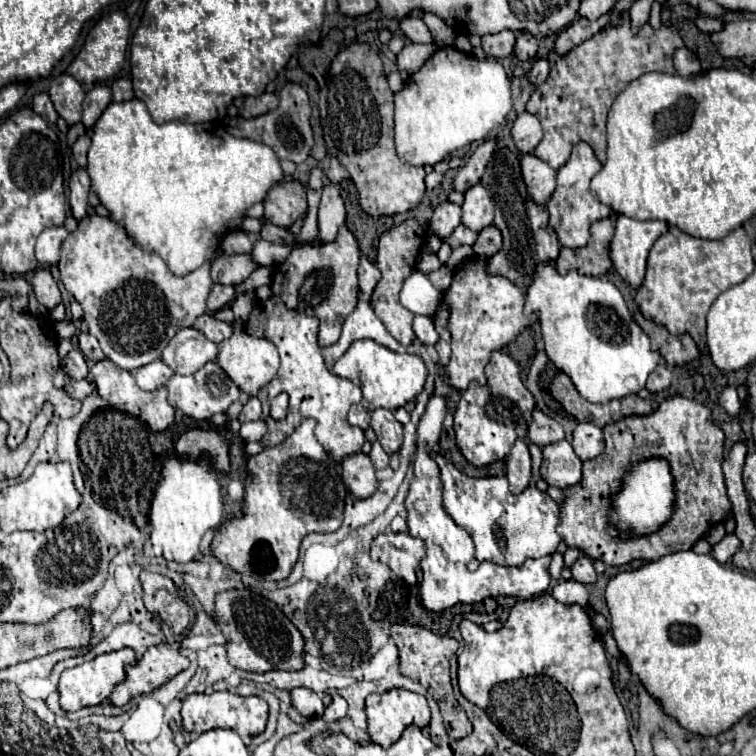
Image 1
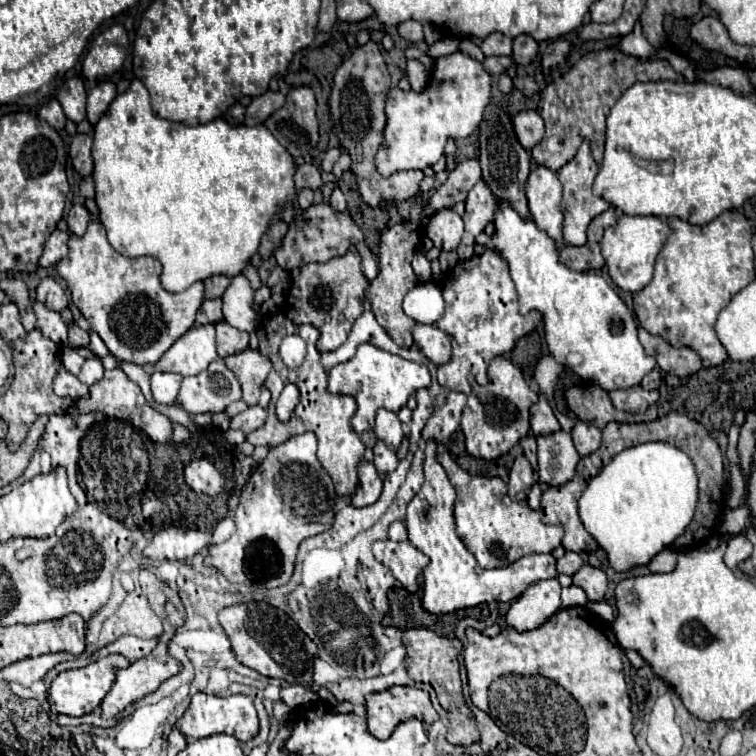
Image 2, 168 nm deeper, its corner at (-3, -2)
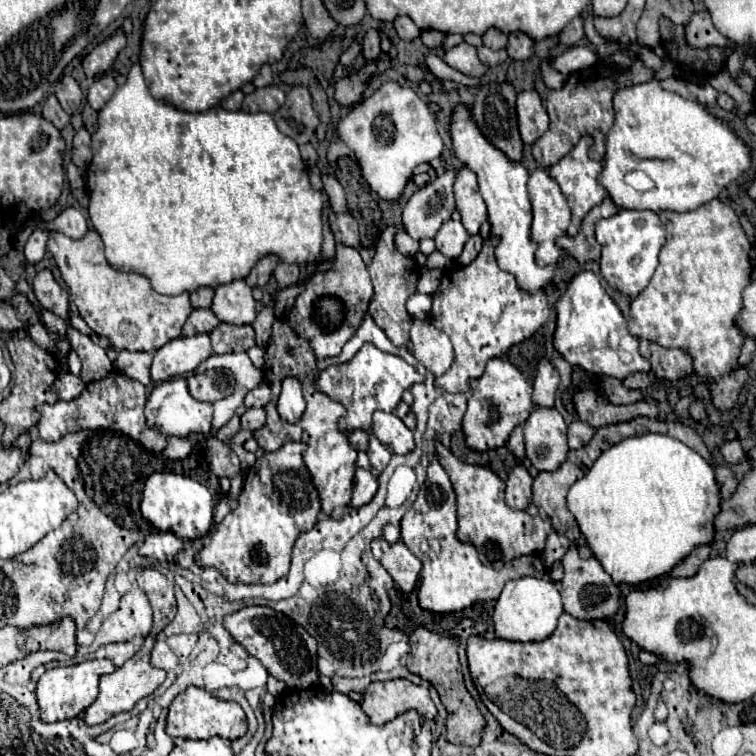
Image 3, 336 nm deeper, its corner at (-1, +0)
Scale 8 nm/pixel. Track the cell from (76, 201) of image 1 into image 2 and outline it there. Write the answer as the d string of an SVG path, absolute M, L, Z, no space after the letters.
M77 204L69 210L67 214L67 226L69 232L75 236L83 236L90 221L90 213L83 204Z

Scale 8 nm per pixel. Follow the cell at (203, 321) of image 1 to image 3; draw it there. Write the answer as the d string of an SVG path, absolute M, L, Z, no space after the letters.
M219 324L213 332L209 332L209 338L215 354L227 354L233 350L251 348L255 344L255 330L251 326Z

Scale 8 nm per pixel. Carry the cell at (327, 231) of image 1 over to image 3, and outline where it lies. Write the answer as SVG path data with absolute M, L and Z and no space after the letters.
M323 176L323 188L325 194L329 198L329 204L333 208L333 212L347 212L347 204L345 204L345 192L341 188L341 184L333 178L333 176Z

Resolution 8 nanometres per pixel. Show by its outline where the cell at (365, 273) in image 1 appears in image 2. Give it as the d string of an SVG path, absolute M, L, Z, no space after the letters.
M313 204L311 208L307 208L307 220L305 220L305 216L301 216L289 228L287 236L283 238L283 246L275 254L275 260L277 260L277 264L281 268L295 270L295 268L301 268L305 264L311 264L311 262L327 262L327 260L331 260L331 256L341 256L353 244L355 244L357 252L363 258L365 276L369 280L373 280L377 276L377 272L379 272L379 266L377 266L375 256L371 254L371 250L363 242L363 232L357 226L357 222L349 214L343 214L343 212L339 212L339 220L337 220L337 212L329 204Z

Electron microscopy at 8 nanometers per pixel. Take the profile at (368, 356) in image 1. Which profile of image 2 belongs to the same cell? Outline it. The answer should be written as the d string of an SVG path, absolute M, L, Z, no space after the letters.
M361 344L351 360L331 368L327 390L331 394L347 394L357 400L357 410L351 418L351 425L357 434L361 434L373 429L377 408L399 412L407 404L407 398L419 388L427 388L429 382L431 376L425 366L379 350L371 344Z

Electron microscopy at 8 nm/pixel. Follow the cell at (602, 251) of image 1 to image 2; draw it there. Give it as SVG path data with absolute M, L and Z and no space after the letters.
M613 206L605 212L601 212L599 216L595 216L589 224L589 230L587 230L587 242L583 246L563 246L559 250L561 262L577 272L599 270L605 264L605 260L601 256L603 230L607 226L613 226L615 222L617 222L617 214L615 214Z

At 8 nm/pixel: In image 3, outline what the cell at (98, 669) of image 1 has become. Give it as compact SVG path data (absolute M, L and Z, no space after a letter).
M103 658L103 660L91 660L91 662L83 662L77 666L67 666L67 668L53 668L47 670L39 682L37 682L37 702L41 708L41 720L43 722L59 722L59 720L67 720L67 718L75 718L81 716L97 698L97 686L99 686L99 678L103 674L113 672L115 666L111 660Z

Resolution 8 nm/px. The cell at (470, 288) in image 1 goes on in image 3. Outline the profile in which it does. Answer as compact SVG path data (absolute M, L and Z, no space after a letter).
M487 238L479 256L463 268L447 272L433 294L431 322L449 336L455 348L451 368L443 376L435 378L435 386L445 392L467 392L469 380L483 374L487 360L507 354L513 344L533 336L549 316L545 292L525 294L517 286L515 278L497 266L493 254L497 244L499 238Z

